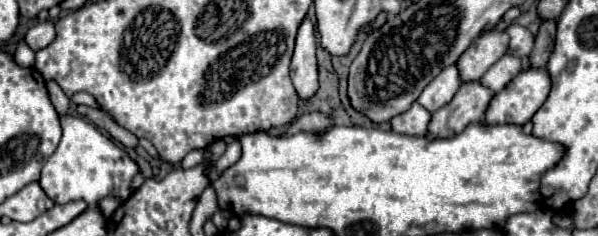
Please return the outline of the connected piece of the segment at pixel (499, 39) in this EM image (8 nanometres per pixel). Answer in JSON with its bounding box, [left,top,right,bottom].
[457,29,509,83]

